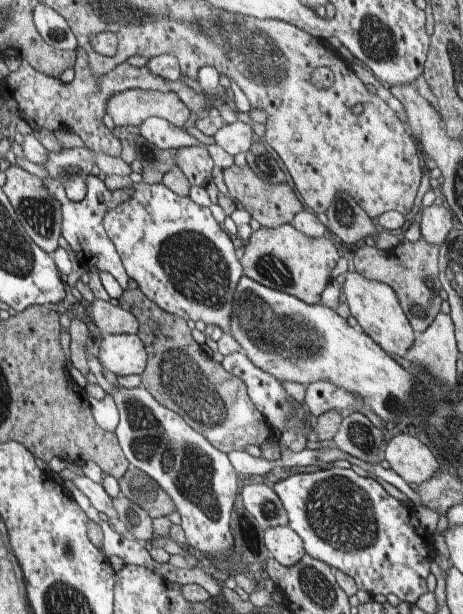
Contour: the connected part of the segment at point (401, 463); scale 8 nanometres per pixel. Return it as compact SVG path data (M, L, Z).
M397 435L384 449L384 459L391 464L391 469L408 484L420 486L429 481L440 469L440 461L419 435Z

